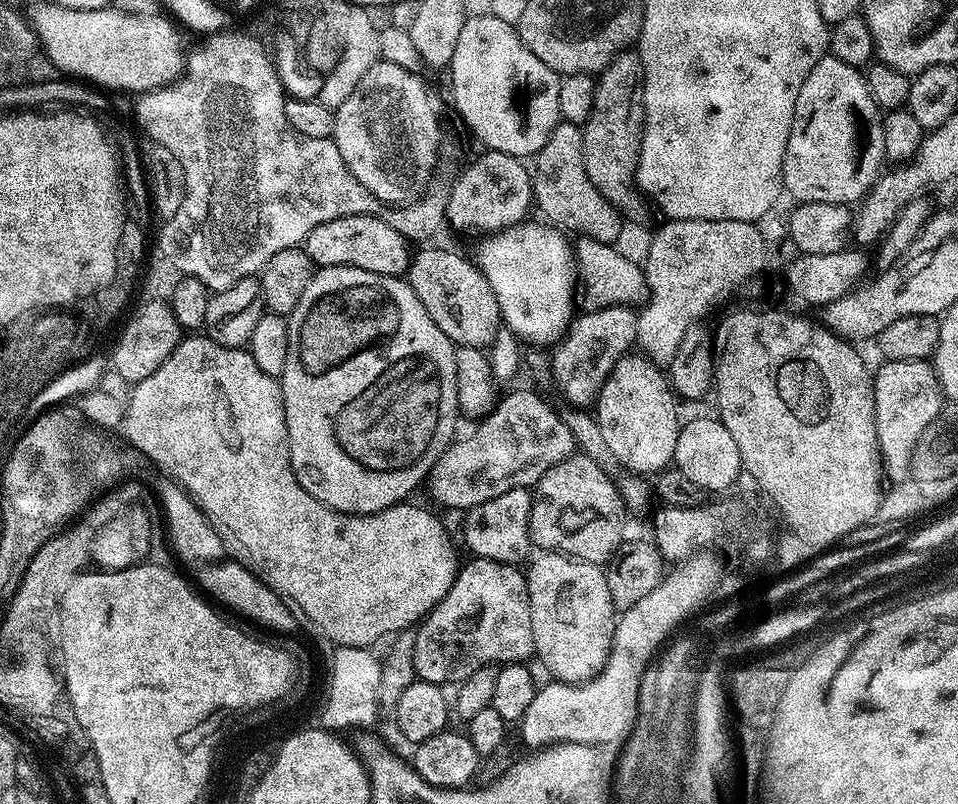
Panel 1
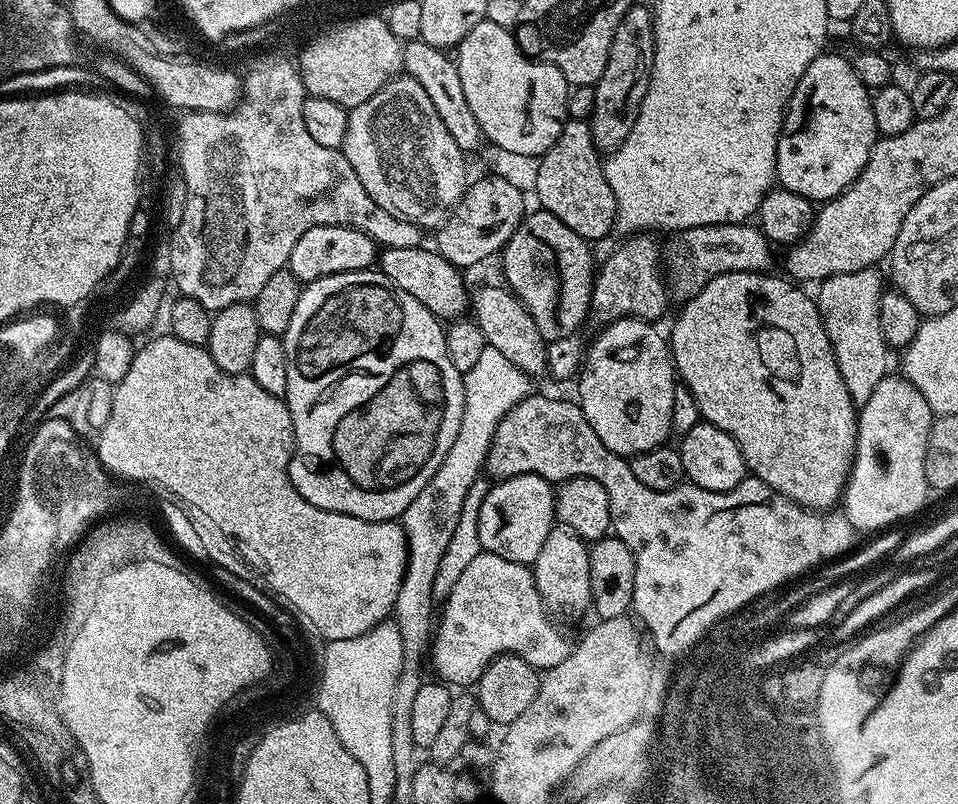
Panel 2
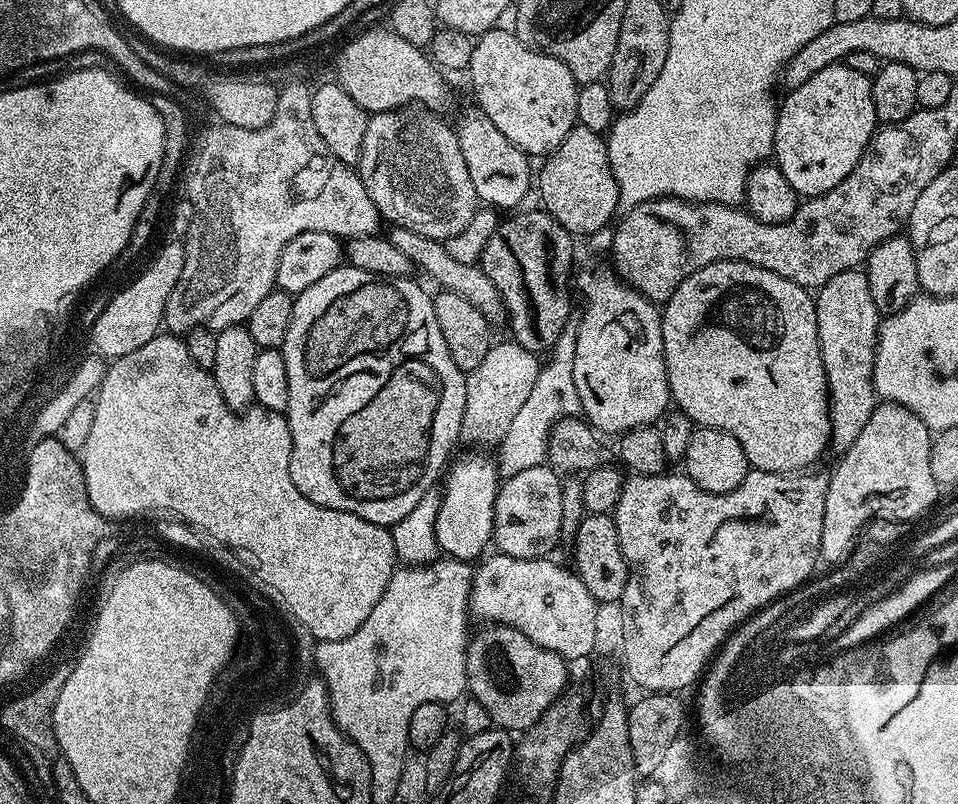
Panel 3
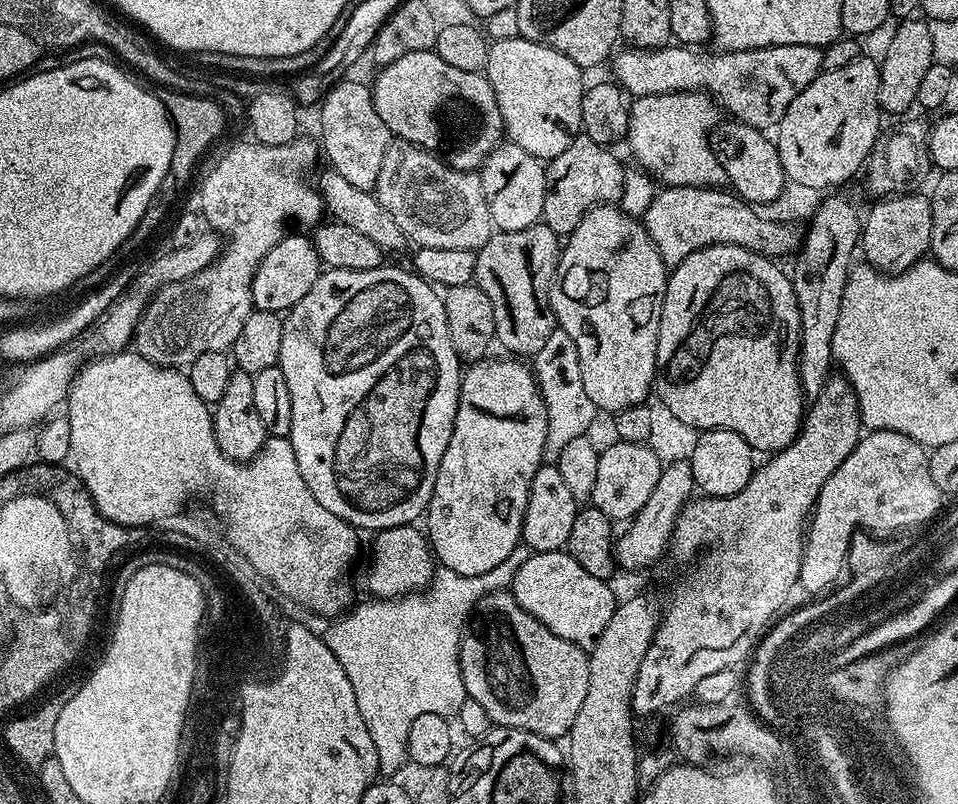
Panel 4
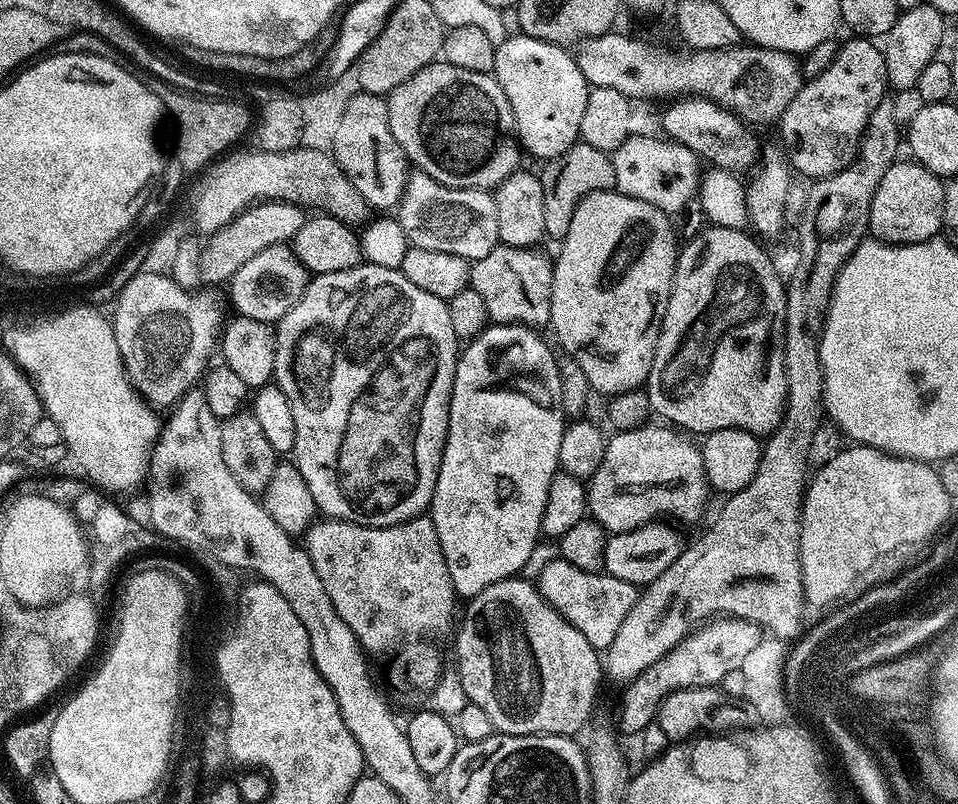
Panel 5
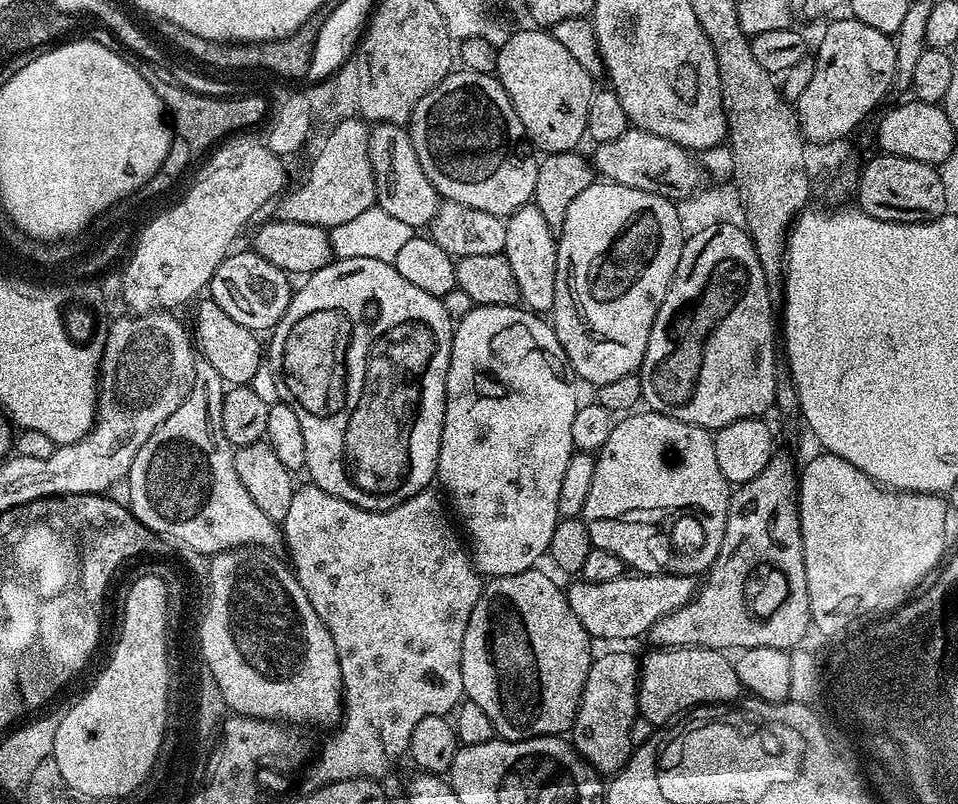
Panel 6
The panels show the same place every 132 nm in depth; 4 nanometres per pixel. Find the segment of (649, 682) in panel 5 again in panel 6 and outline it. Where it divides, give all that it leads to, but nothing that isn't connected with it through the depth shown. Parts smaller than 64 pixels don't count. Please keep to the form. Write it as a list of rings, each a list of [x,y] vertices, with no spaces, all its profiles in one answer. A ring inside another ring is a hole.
[[[604,652],[595,657],[586,674],[586,686],[582,690],[576,720],[570,729],[570,743],[589,766],[597,773],[615,774],[628,763],[634,747],[630,740],[630,728],[638,715],[636,693],[638,691],[638,664],[620,652]]]

